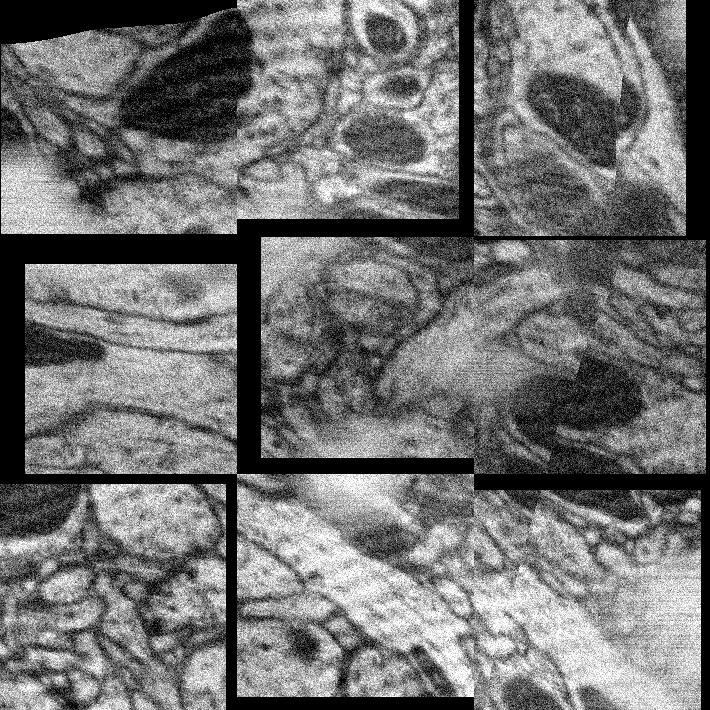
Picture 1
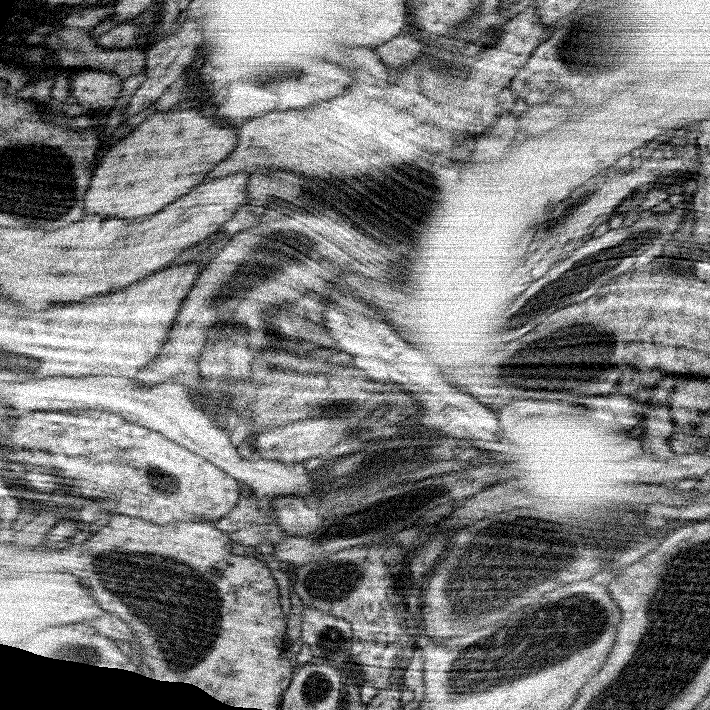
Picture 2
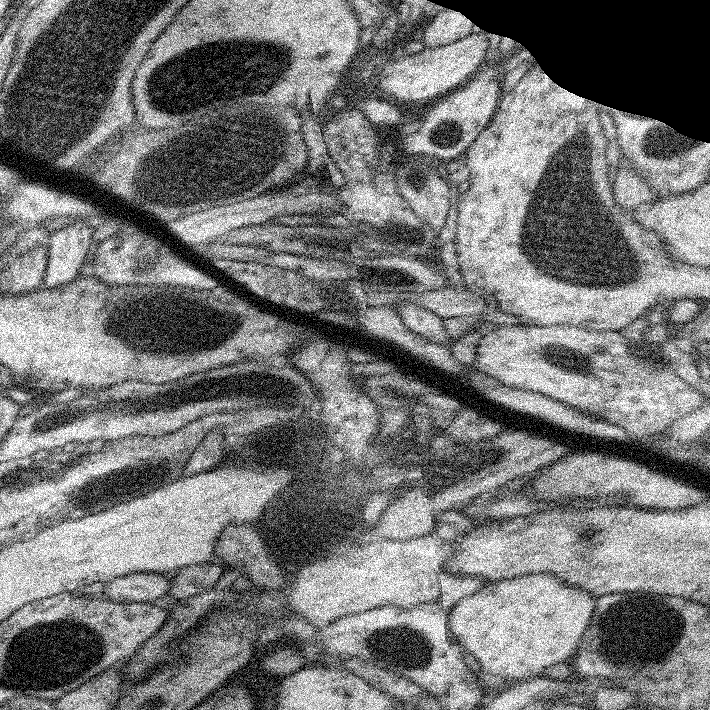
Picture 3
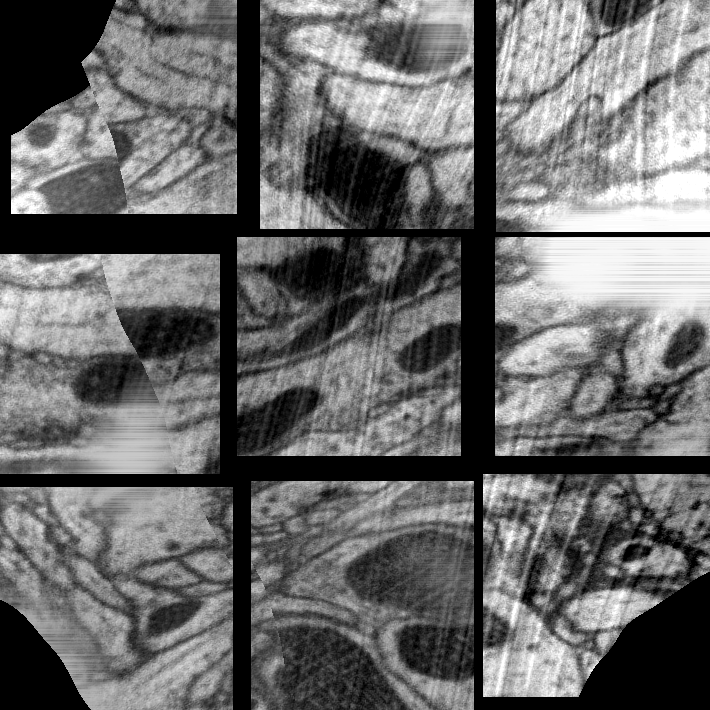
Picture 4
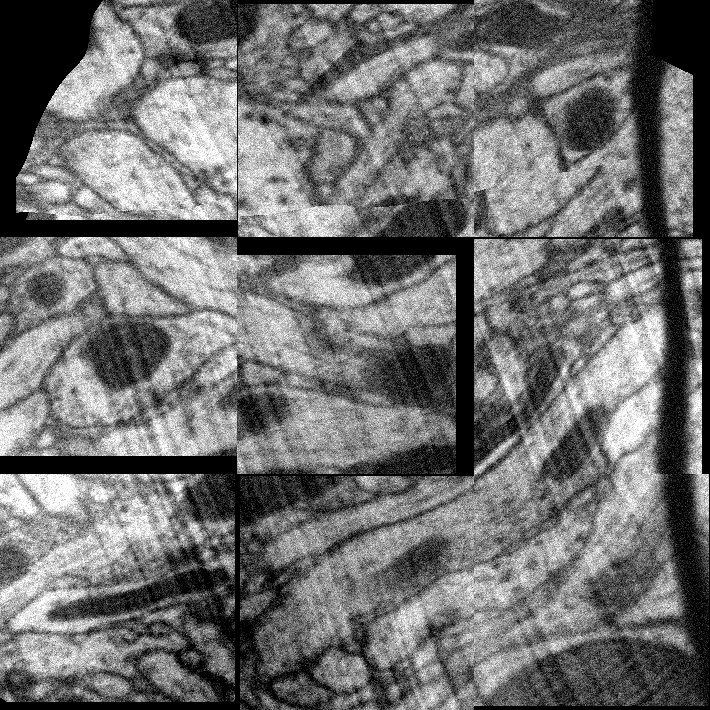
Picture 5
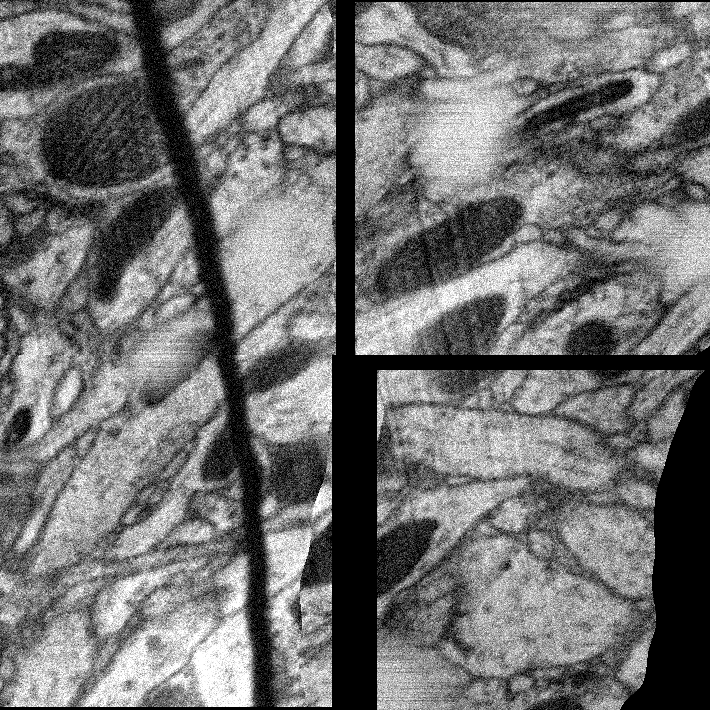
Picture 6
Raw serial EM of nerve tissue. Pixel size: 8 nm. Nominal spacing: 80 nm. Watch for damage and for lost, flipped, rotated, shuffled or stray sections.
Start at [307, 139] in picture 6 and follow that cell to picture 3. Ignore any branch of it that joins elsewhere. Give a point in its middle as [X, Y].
[66, 250]

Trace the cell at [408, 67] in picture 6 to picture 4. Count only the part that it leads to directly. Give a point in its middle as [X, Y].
[167, 573]

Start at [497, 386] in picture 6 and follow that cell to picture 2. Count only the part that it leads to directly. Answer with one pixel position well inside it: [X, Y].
[544, 118]

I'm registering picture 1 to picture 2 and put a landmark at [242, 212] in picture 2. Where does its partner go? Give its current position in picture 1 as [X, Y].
[282, 443]

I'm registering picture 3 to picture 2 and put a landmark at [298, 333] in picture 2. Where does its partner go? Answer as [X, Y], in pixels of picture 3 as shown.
[394, 386]

